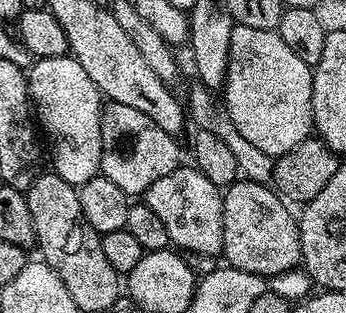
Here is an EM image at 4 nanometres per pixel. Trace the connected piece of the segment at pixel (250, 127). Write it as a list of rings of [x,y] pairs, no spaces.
[[[235,24],[232,31],[232,43],[228,47],[228,71],[224,86],[224,104],[232,123],[236,123],[236,131],[244,135],[264,155],[280,158],[292,147],[304,143],[306,137],[311,136],[314,127],[314,112],[312,111],[312,66],[299,59],[280,39],[280,35],[273,29],[257,29]]]

